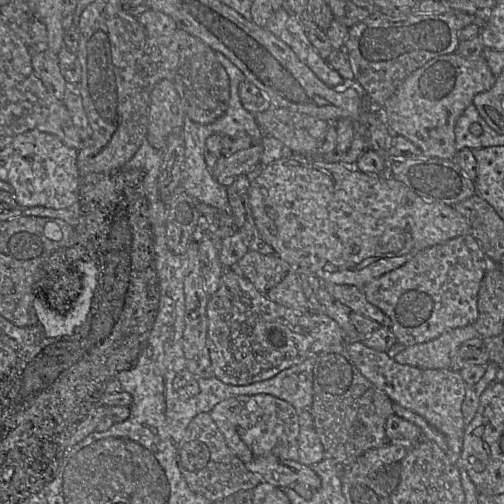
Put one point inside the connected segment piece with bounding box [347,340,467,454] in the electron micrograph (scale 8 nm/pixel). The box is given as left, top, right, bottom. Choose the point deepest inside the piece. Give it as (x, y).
(437, 395)

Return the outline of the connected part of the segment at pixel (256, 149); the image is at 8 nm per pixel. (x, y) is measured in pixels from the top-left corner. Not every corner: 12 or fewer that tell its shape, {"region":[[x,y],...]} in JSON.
{"region":[[262,144],[223,157],[215,165],[220,184],[230,187],[261,164]]}

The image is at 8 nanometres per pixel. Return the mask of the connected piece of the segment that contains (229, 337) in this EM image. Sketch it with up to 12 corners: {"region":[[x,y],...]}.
{"region":[[226,269],[210,296],[214,377],[248,385],[346,341]]}

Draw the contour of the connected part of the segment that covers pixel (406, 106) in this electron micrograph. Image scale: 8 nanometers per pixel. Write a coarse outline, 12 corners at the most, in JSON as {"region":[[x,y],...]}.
{"region":[[438,56],[381,109],[393,134],[454,160],[458,118],[496,77]]}

